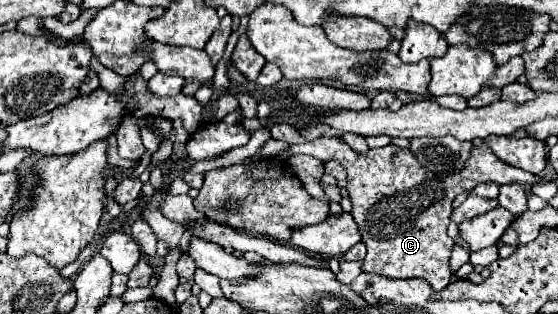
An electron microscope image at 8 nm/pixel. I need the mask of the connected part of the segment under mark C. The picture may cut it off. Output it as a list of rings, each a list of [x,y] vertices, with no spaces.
[[[316,138],[312,142],[292,144],[288,146],[288,152],[310,154],[322,162],[334,158],[346,168],[348,194],[354,204],[352,216],[360,226],[362,240],[368,248],[366,258],[362,260],[364,272],[388,278],[424,278],[434,292],[444,290],[452,278],[448,260],[454,242],[446,232],[452,214],[452,200],[462,192],[470,192],[480,182],[518,182],[526,186],[540,182],[538,176],[500,162],[500,158],[496,158],[496,154],[492,154],[484,144],[472,150],[462,172],[446,178],[430,174],[408,148],[398,146],[384,146],[358,154],[338,138]]]

